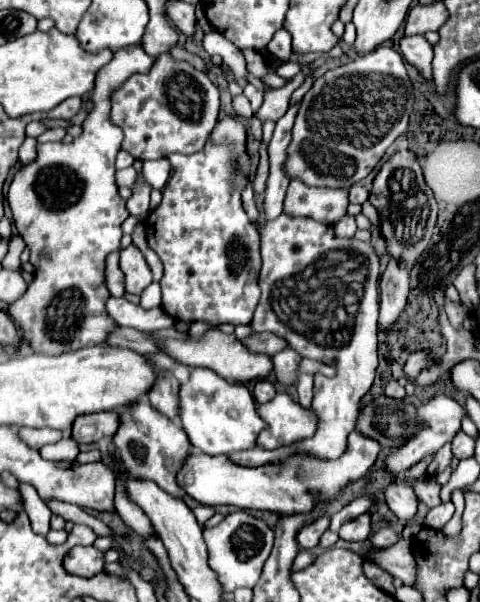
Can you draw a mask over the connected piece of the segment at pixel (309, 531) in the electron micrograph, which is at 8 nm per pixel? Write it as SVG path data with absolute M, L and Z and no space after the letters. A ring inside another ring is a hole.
M324 514L320 520L304 526L304 530L298 532L298 536L296 536L296 538L298 538L298 544L300 544L302 548L306 548L306 550L316 548L318 542L320 542L320 536L328 530L328 526L330 526L330 518Z

